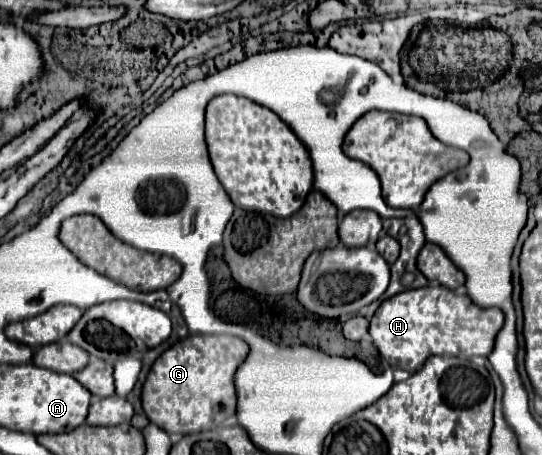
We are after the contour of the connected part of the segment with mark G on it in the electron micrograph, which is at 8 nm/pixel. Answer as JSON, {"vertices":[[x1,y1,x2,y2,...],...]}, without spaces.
{"vertices":[[188,335,172,345,152,365,142,387,142,407,150,423,180,435,216,425,216,405,236,405,234,373,248,351,242,339,230,335]]}

